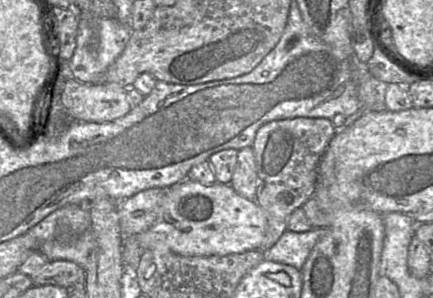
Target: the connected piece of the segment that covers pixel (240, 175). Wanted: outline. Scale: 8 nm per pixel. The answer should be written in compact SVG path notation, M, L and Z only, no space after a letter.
M253 147L238 151L237 165L230 186L240 196L254 200L257 194L258 172Z

